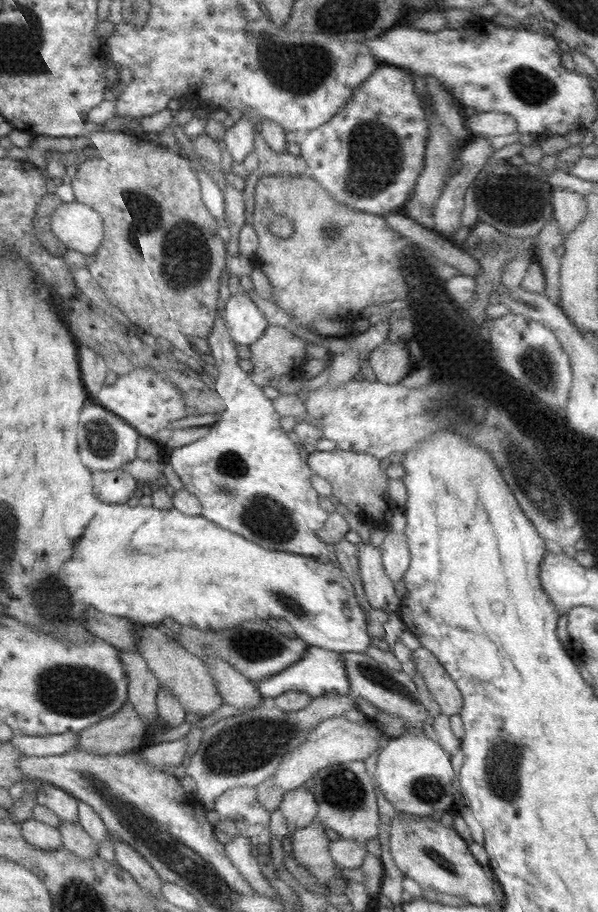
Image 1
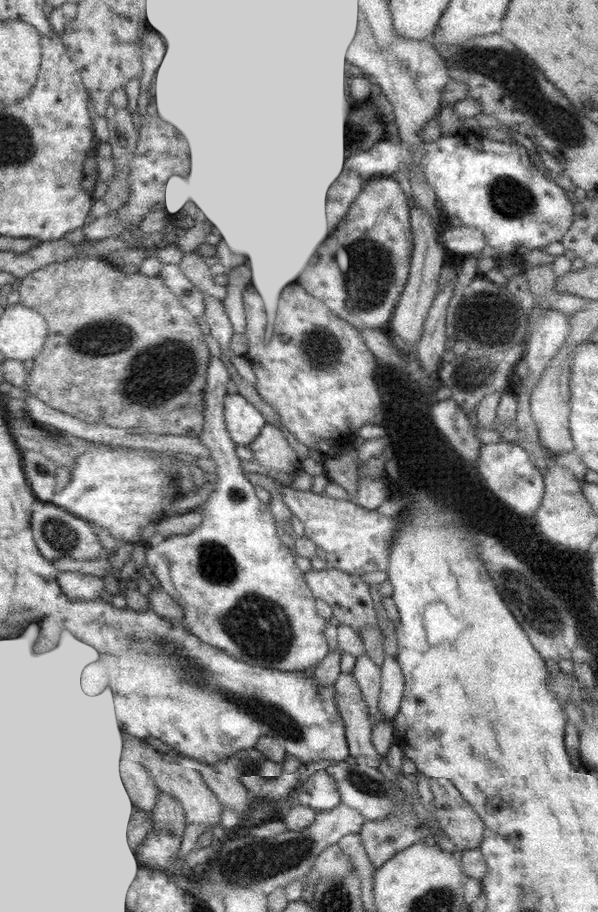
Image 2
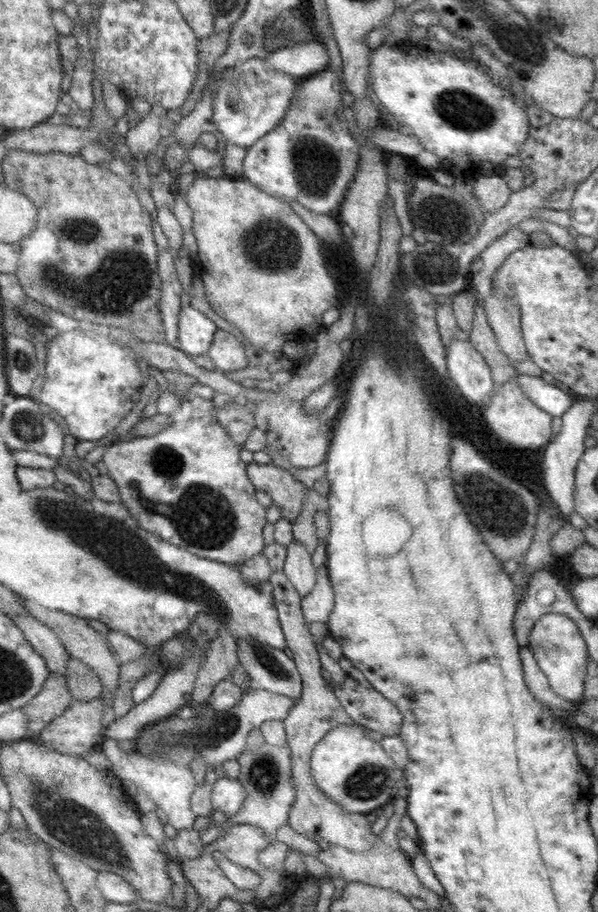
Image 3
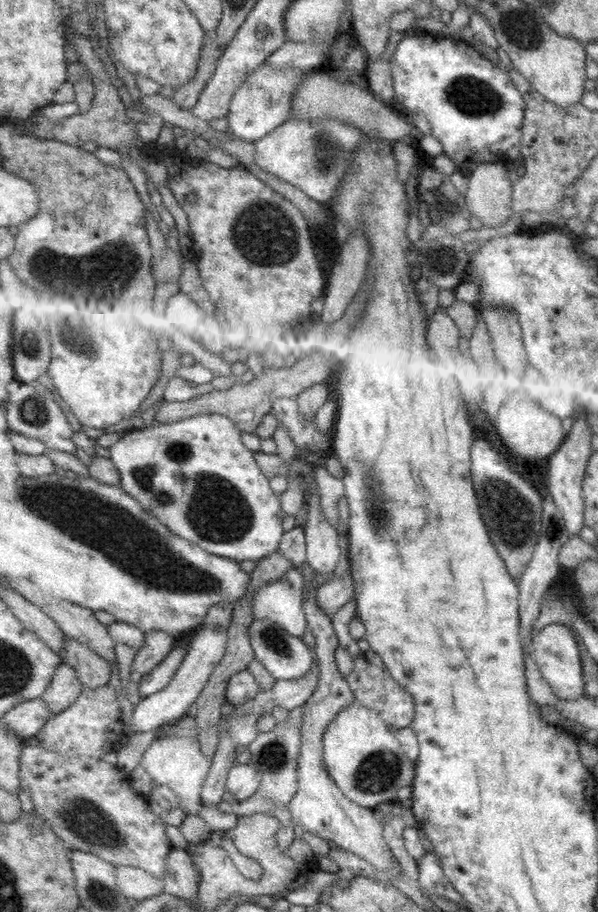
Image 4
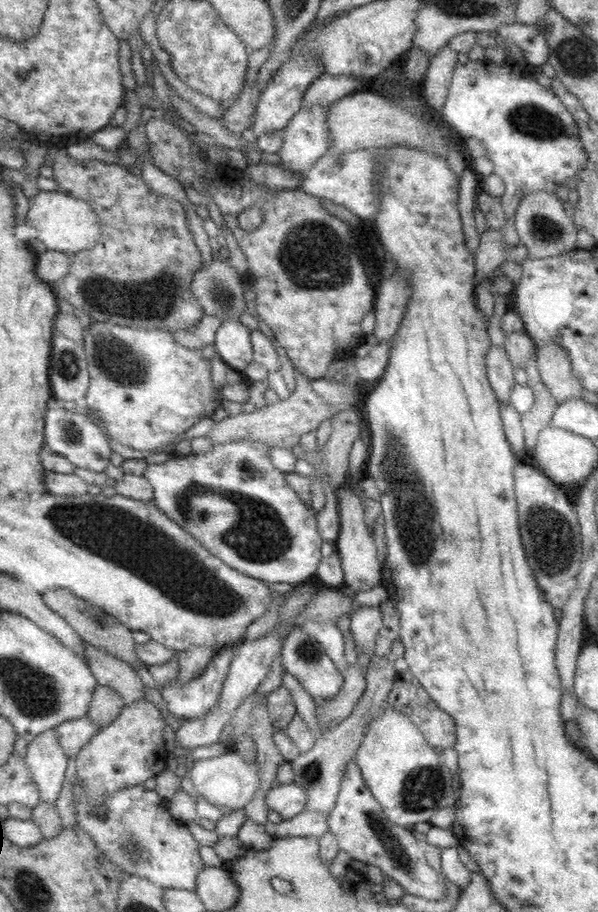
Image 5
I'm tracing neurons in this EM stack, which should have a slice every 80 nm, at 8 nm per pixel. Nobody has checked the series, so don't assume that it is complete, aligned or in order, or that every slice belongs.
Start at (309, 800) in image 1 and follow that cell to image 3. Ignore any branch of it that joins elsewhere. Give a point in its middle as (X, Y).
(228, 795)

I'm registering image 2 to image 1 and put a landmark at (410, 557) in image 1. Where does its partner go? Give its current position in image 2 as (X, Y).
(409, 673)

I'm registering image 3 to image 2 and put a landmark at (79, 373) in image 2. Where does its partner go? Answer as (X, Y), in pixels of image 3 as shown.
(61, 262)

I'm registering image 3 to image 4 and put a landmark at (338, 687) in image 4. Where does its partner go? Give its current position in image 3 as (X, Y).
(321, 699)

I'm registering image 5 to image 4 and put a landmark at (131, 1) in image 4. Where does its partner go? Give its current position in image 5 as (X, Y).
(183, 25)

